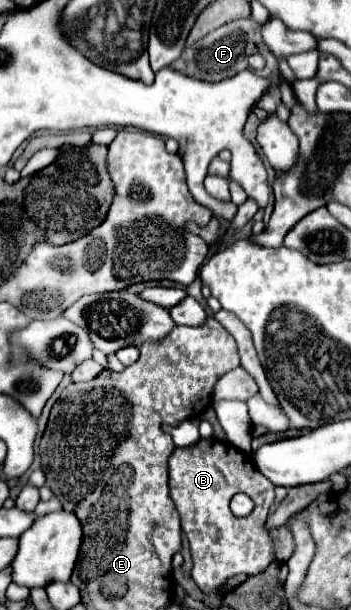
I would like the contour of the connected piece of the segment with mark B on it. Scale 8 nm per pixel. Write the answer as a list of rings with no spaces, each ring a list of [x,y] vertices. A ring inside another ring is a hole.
[[[198,440],[190,448],[176,448],[168,460],[170,494],[180,512],[182,530],[188,536],[192,554],[192,578],[204,592],[218,590],[236,574],[254,576],[264,572],[274,562],[272,536],[266,530],[266,518],[274,502],[274,484],[262,476],[248,454],[232,444]],[[244,492],[254,500],[252,514],[238,518],[230,510],[234,494]],[[226,530],[226,536],[222,536]]]

